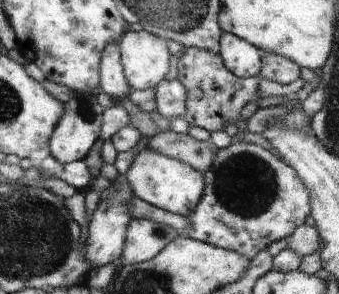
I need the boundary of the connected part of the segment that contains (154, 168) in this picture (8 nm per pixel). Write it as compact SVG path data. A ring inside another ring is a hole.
M147 148L141 150L135 157L125 175L135 197L154 207L185 218L189 218L194 213L204 196L203 183L205 181L199 171L180 160L166 157Z

